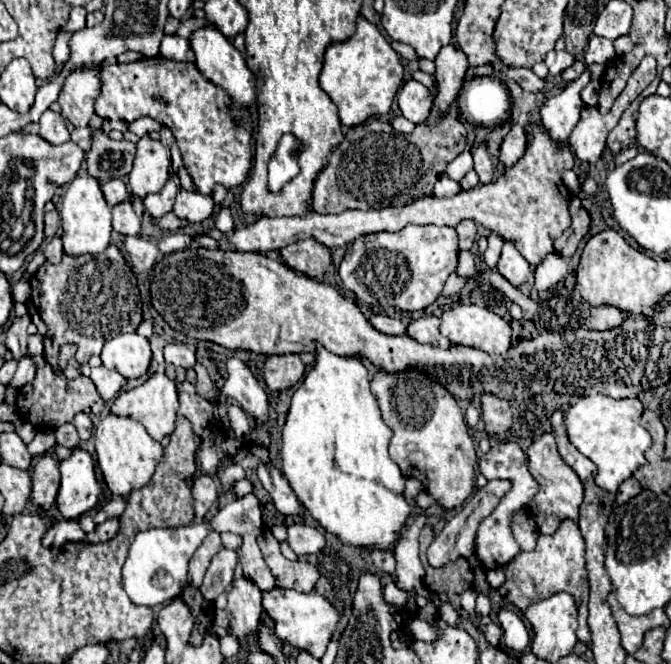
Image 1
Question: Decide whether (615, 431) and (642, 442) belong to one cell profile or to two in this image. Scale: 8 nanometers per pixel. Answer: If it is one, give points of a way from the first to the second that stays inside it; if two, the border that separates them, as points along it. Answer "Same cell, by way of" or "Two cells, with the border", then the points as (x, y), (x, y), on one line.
Same cell, by way of (628, 437)

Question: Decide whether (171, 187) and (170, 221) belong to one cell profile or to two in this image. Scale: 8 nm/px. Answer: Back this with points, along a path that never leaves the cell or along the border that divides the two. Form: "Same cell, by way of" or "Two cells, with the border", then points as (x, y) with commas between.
Two cells, with the border (152, 219), (160, 218), (160, 216), (164, 216), (164, 214), (173, 211)

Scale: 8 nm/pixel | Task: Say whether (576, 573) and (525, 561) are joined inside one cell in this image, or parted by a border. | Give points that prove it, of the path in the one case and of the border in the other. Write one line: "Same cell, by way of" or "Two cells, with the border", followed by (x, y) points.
Same cell, by way of (555, 557)

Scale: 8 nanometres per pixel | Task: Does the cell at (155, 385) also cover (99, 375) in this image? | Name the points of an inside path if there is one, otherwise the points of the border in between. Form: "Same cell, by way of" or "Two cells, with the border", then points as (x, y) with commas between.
Two cells, with the border (109, 405), (112, 403), (113, 399), (116, 399), (116, 396), (118, 396), (118, 394), (121, 391), (123, 391), (123, 389), (125, 389)

